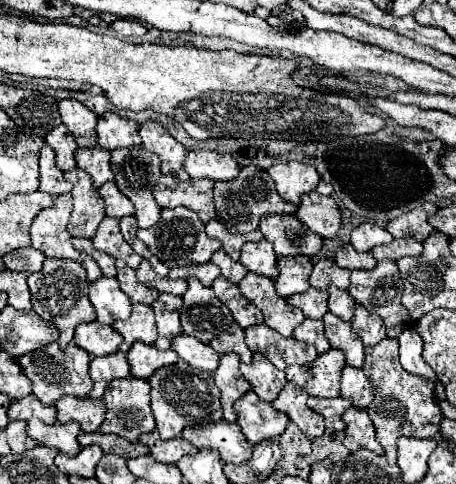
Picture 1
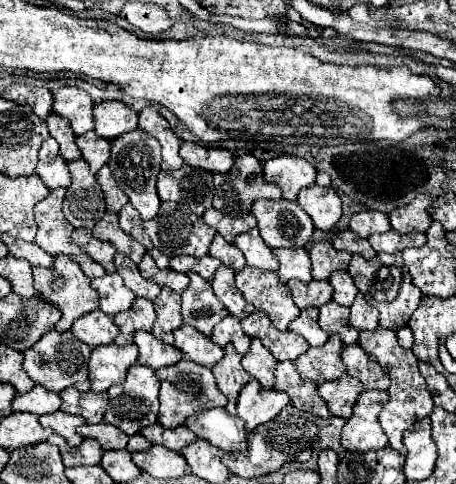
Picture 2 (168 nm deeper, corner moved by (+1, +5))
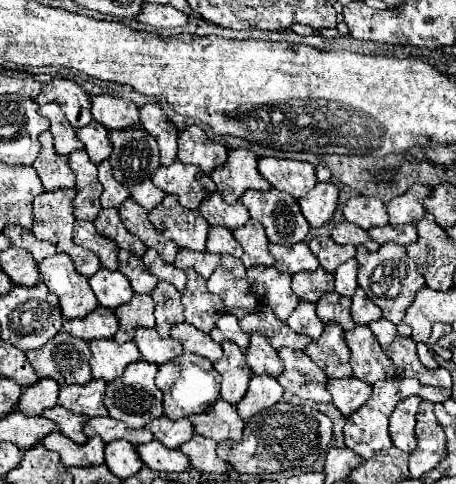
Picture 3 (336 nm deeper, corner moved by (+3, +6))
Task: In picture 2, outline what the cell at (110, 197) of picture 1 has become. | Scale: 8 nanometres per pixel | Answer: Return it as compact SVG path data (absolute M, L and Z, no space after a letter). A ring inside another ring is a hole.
M105 165L103 169L99 169L97 181L99 181L101 189L103 189L105 203L107 203L107 211L119 213L119 211L123 209L123 205L129 203L129 199L127 199L127 195L119 189L119 185L117 185L117 181L113 179L113 175L111 175L111 171L109 171L107 165Z

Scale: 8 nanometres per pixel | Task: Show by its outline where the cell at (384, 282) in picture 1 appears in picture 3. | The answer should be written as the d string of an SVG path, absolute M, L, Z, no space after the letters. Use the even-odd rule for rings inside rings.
M387 242L377 252L369 252L365 246L357 246L357 262L359 262L359 276L357 282L365 290L365 294L379 304L383 310L383 318L391 320L393 324L401 322L407 306L415 300L415 294L425 286L425 280L413 260L409 258L405 246Z

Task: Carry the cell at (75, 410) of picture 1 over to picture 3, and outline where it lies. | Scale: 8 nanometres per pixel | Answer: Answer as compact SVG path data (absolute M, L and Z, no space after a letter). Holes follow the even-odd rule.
M93 378L85 386L63 386L59 390L59 404L71 410L73 414L85 414L89 418L107 416L103 396L105 396L105 382Z

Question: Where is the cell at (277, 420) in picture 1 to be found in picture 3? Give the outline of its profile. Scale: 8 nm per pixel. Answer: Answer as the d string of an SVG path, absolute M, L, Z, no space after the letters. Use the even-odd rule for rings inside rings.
M267 374L253 376L245 392L245 398L237 404L237 412L243 420L249 420L259 410L277 404L281 398L283 398L283 386L275 378Z

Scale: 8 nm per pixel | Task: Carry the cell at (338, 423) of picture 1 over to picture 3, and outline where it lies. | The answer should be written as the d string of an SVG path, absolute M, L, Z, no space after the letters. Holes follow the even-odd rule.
M353 376L351 378L341 378L341 380L331 378L327 382L327 390L331 392L333 404L337 406L337 410L341 410L343 416L353 414L371 396L371 386L365 384L359 378L353 378Z

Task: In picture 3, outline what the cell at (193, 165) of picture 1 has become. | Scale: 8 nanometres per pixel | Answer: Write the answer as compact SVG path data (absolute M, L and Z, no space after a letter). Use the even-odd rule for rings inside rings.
M187 130L179 132L179 154L177 158L185 164L199 166L205 174L211 174L215 166L223 164L227 158L227 148L217 142L209 142L207 138L195 140Z

